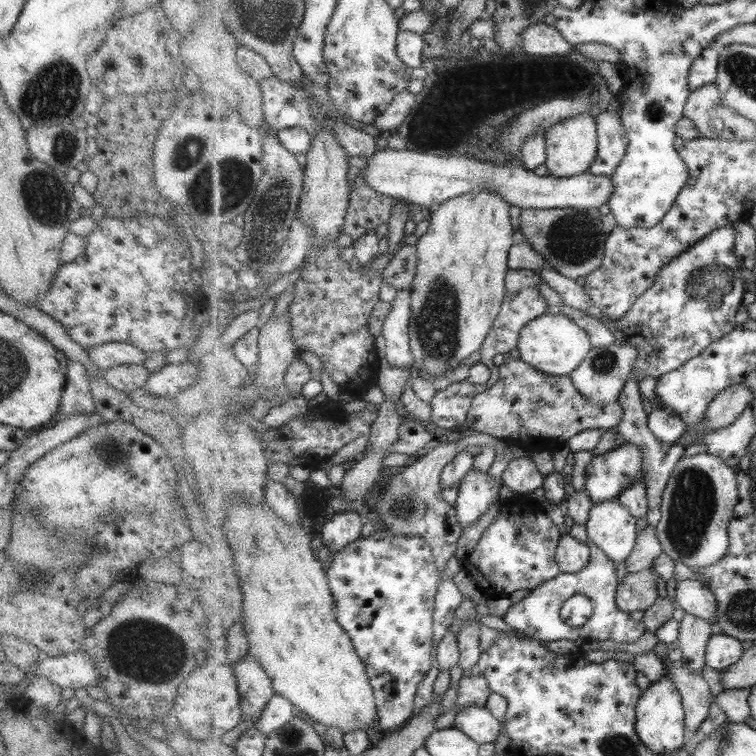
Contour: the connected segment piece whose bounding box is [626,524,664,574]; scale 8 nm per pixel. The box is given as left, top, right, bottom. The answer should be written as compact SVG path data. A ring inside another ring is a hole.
M650 526L638 532L637 544L629 559L626 560L627 574L635 574L635 572L643 572L647 568L652 568L655 560L663 554L663 546L657 530Z

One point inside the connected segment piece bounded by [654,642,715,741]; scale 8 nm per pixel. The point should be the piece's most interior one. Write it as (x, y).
(697, 699)

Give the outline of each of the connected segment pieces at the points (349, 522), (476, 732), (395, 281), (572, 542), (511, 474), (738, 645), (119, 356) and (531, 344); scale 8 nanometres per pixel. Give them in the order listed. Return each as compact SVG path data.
M359 507L352 508L349 512L337 515L329 524L323 527L324 546L329 551L337 553L349 544L361 538L361 530L366 516Z
M477 705L457 712L453 726L467 733L467 736L479 744L495 743L503 730L501 722L486 707Z
M401 244L389 264L381 271L382 283L389 283L397 290L411 289L418 273L418 248L416 245Z
M569 534L562 535L557 548L556 559L562 572L581 572L591 560L590 544L579 542Z
M529 457L513 459L508 464L502 477L501 484L511 488L517 495L532 493L537 488L543 488L546 476L538 469L538 464Z
M716 633L711 637L706 650L706 664L721 672L737 664L745 651L742 640L727 633Z
M127 342L99 344L88 350L91 362L103 370L121 364L142 364L147 357L147 354L140 352L135 346Z
M552 310L527 323L527 326L521 332L518 351L520 352L520 360L526 364L531 364L539 371L550 376L570 376L586 360L593 347L586 329L581 328L567 313Z

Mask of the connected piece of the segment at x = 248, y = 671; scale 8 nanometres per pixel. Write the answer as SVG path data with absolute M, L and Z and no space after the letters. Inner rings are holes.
M247 654L232 666L238 676L238 687L242 696L243 724L237 732L239 734L255 726L263 708L269 704L276 692L271 677L253 655Z

